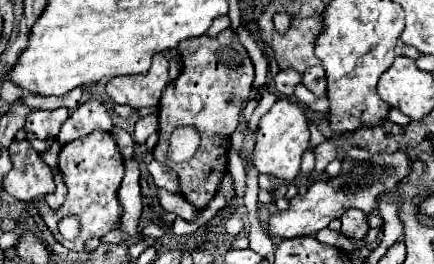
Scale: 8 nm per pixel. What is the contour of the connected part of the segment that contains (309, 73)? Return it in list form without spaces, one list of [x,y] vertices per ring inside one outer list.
[[[312,66],[302,74],[302,84],[314,96],[326,96],[326,72],[322,66]]]

